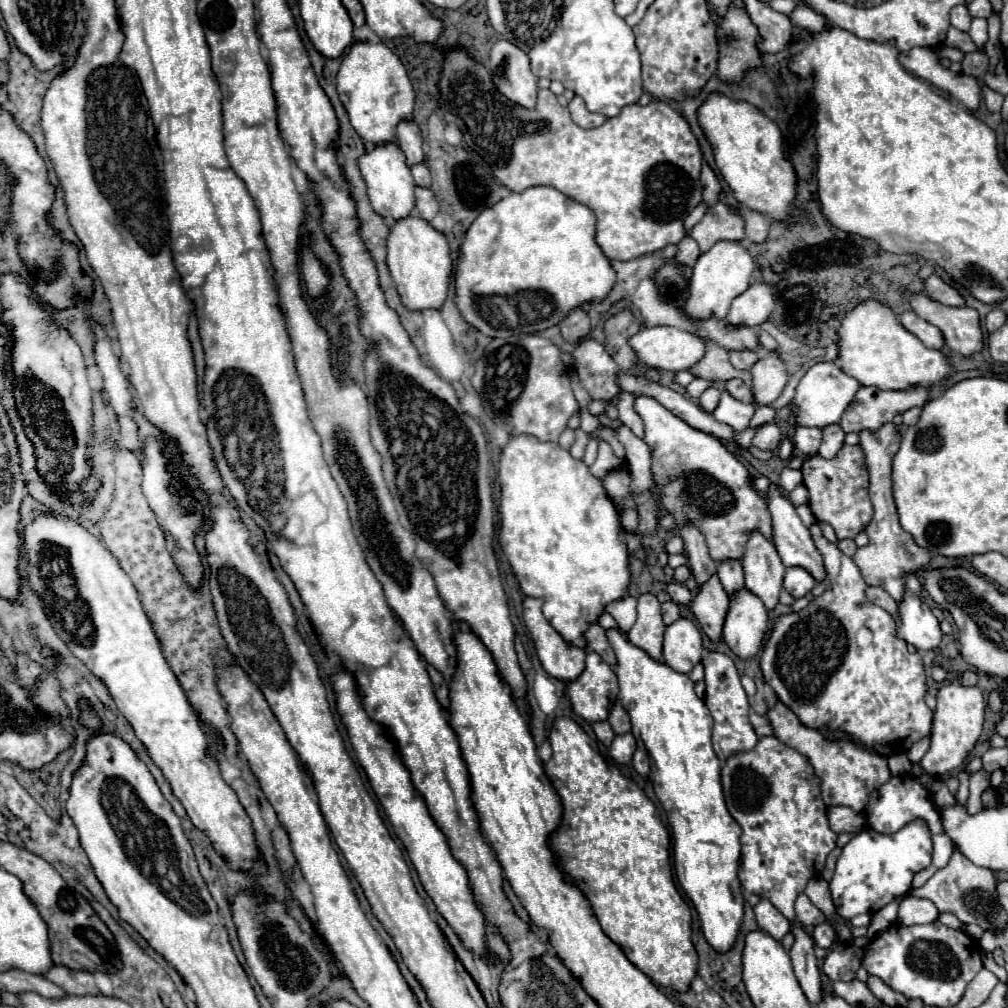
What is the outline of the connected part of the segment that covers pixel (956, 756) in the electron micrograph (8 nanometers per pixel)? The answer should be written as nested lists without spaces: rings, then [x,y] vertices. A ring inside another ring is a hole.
[[[947,684],[937,694],[937,710],[933,716],[933,734],[931,734],[931,748],[925,754],[925,758],[919,762],[921,770],[929,776],[943,778],[955,770],[959,770],[973,750],[975,742],[979,740],[983,732],[985,722],[985,698],[983,692],[973,686],[961,686],[961,684]]]

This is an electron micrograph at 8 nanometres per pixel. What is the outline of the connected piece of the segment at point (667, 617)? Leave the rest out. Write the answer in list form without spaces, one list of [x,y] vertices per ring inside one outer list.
[[[663,602],[661,604],[661,612],[663,612],[663,622],[669,626],[669,624],[673,624],[677,618],[679,618],[679,604],[675,604],[675,602]]]

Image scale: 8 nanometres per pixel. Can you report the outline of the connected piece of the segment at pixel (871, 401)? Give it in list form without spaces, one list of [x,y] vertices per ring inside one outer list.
[[[913,386],[907,390],[889,390],[883,392],[879,388],[861,388],[859,396],[855,396],[855,404],[847,408],[843,420],[839,422],[845,432],[877,432],[883,424],[893,422],[897,414],[903,414],[915,406],[923,408],[929,400],[929,388]]]

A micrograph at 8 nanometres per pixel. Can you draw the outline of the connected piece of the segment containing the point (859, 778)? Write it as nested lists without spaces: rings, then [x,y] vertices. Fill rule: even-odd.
[[[777,702],[777,706],[767,712],[767,716],[775,730],[775,736],[787,746],[799,750],[803,756],[809,758],[811,766],[815,766],[815,774],[821,780],[821,796],[827,806],[848,806],[856,812],[863,812],[869,802],[869,796],[891,778],[887,758],[849,740],[829,742],[817,730],[803,726],[799,718],[781,702]]]

